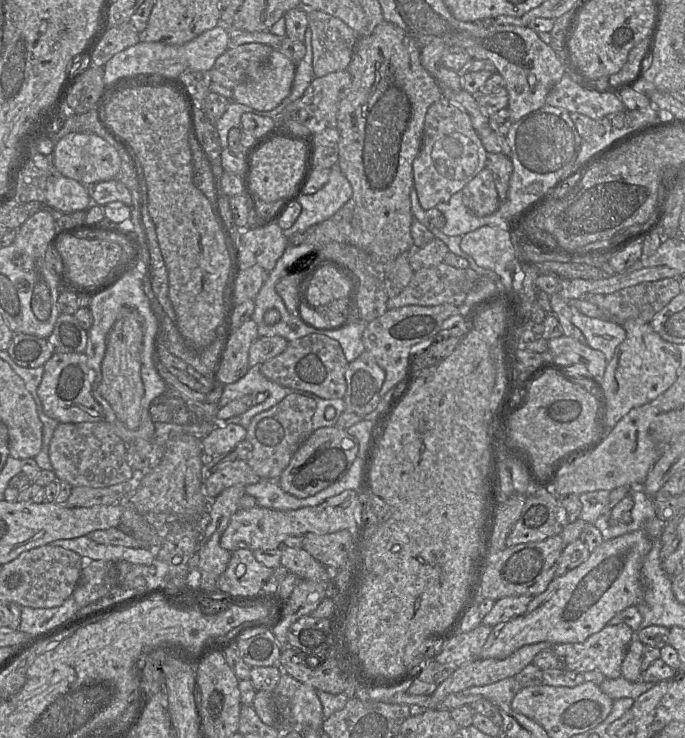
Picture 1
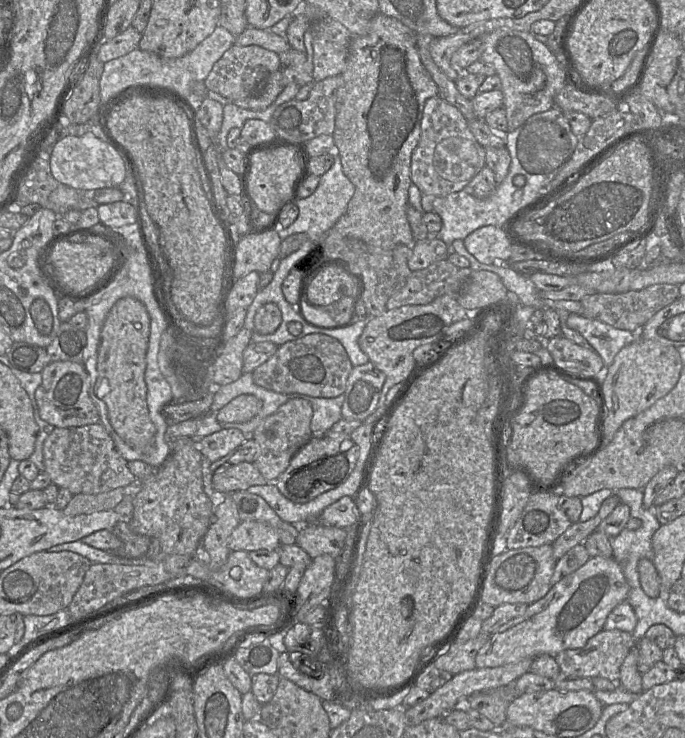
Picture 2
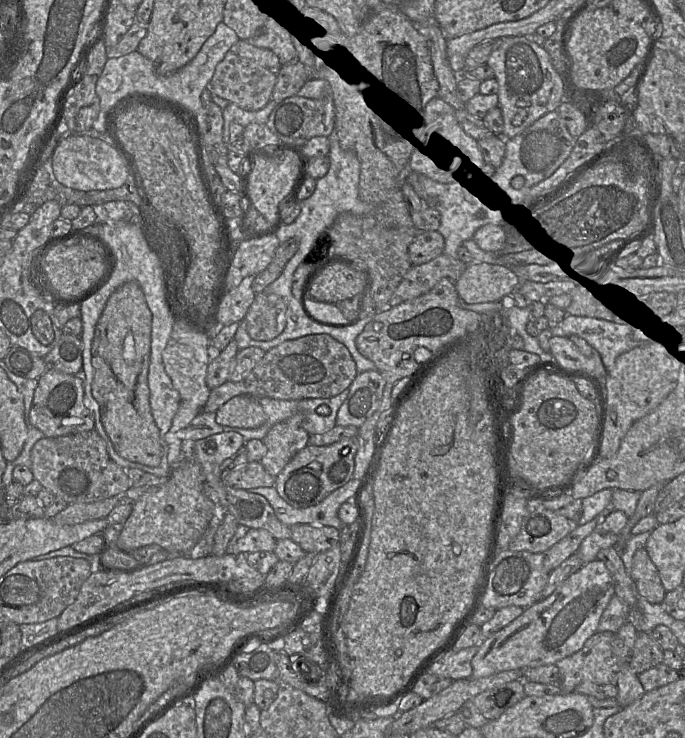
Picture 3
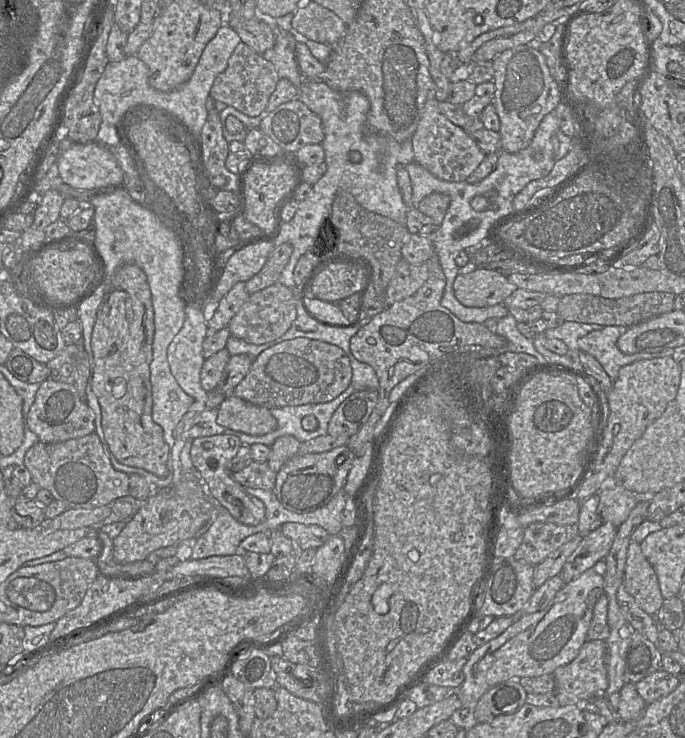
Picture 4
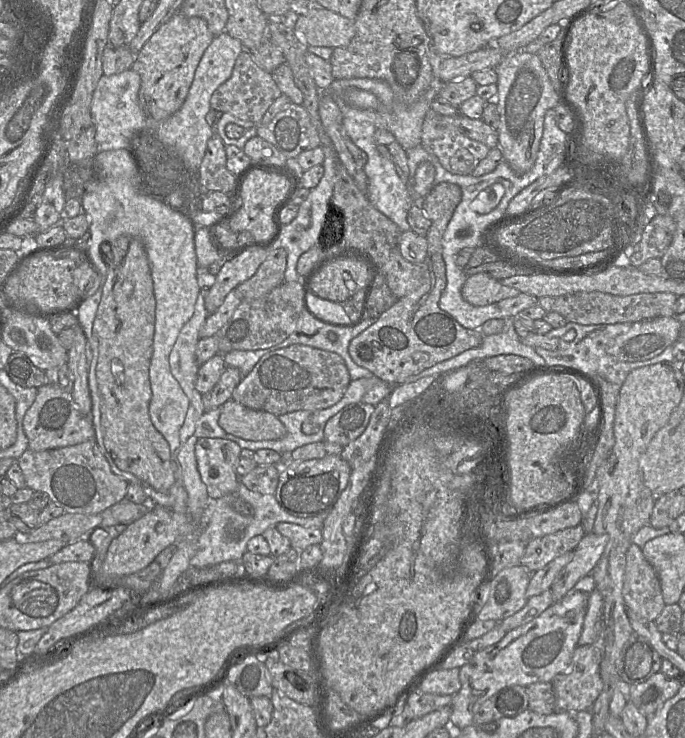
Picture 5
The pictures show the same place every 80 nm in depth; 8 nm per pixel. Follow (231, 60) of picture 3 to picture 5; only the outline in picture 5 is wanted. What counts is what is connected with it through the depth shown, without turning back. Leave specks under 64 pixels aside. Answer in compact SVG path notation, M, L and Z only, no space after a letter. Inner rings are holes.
M243 50L236 59L231 77L214 91L210 104L215 111L260 124L268 108L281 94L273 74L264 71L255 63L249 51Z

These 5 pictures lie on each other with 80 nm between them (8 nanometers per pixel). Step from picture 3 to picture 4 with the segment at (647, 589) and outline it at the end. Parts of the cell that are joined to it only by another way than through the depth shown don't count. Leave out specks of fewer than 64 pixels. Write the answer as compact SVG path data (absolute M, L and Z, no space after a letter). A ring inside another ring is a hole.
M631 541L629 545L624 585L636 603L647 614L654 616L660 610L664 598L656 572L644 556L640 544Z

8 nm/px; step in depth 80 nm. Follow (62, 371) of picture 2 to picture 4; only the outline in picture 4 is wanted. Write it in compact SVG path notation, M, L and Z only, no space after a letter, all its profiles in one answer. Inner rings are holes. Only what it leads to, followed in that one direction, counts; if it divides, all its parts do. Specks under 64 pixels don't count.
M51 378L42 382L28 412L27 426L36 434L39 442L57 443L79 438L95 432L95 415L82 399L73 384Z

